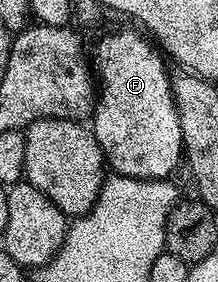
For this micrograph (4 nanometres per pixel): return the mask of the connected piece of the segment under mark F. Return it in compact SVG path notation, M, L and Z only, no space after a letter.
M117 32L114 36L105 36L97 44L97 60L95 56L95 70L99 75L99 97L95 102L95 111L91 117L91 127L95 138L101 147L101 153L105 156L106 165L118 176L130 176L140 180L163 180L172 177L177 163L182 163L183 151L181 143L180 115L173 101L170 73L165 70L165 64L160 56L139 36L131 32Z

